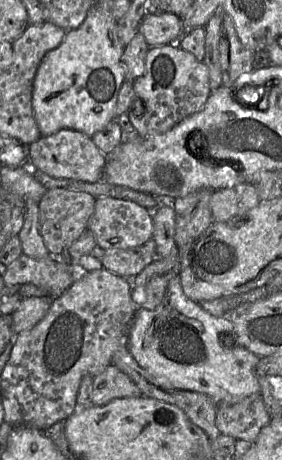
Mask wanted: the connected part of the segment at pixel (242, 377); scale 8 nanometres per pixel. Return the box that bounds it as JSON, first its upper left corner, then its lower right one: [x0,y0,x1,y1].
[128,275,260,405]

